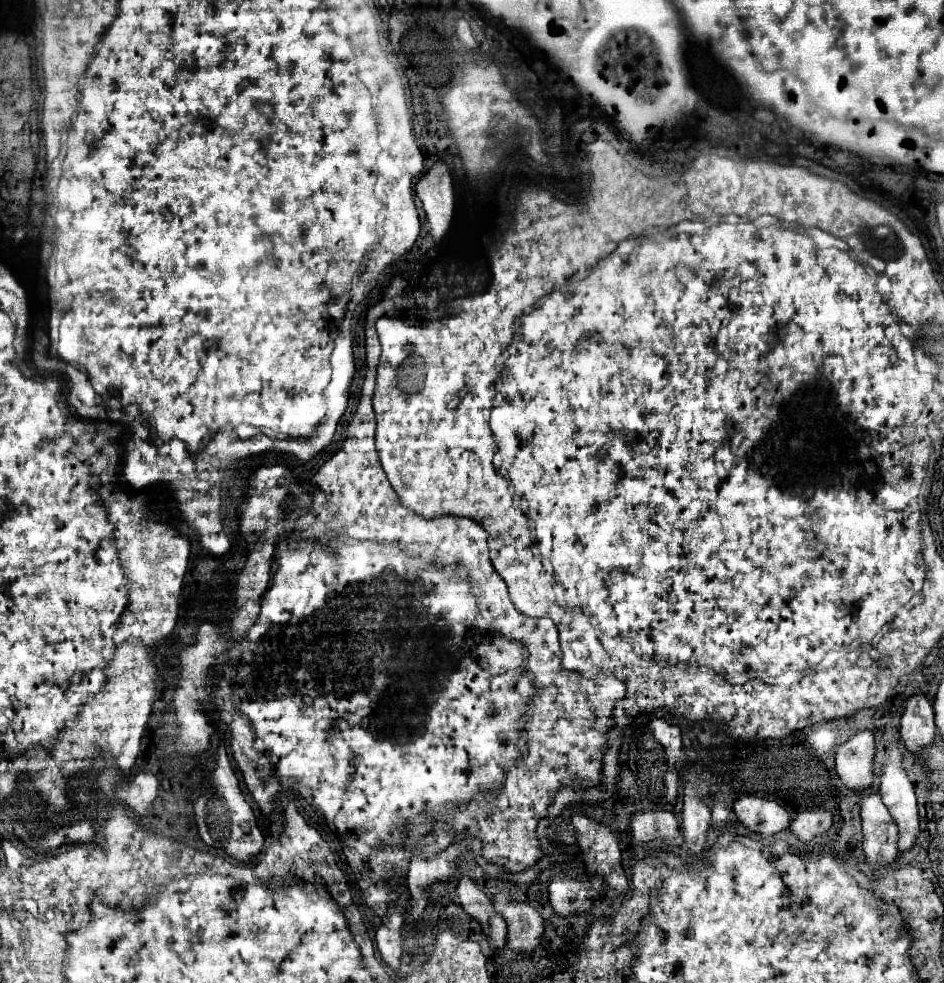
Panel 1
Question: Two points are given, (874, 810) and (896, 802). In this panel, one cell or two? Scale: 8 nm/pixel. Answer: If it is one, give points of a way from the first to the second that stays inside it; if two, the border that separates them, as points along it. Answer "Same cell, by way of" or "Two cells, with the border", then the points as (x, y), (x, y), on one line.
Two cells, with the border (880, 793), (883, 803), (889, 809), (891, 817), (893, 817), (899, 828), (898, 852), (900, 853)

